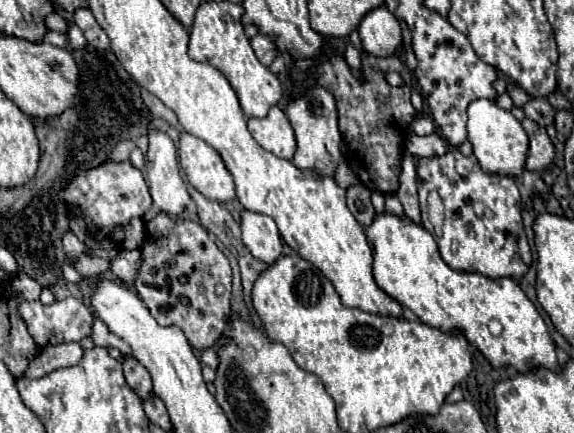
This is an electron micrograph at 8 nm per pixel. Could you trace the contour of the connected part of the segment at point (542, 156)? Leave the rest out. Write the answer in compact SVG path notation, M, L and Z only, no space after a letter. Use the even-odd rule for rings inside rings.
M522 119L522 127L530 137L530 151L526 169L528 171L544 171L554 159L554 145L544 129L540 129L532 119Z

